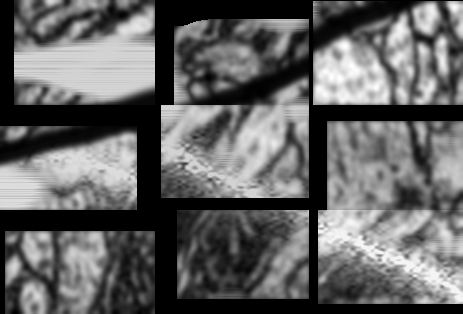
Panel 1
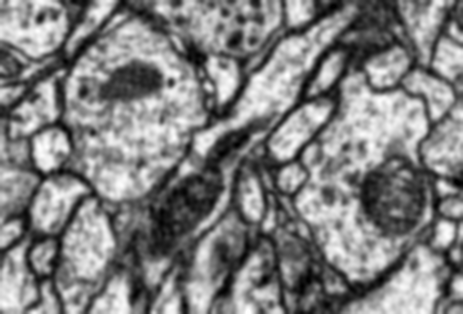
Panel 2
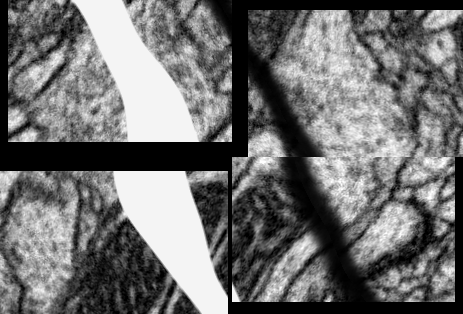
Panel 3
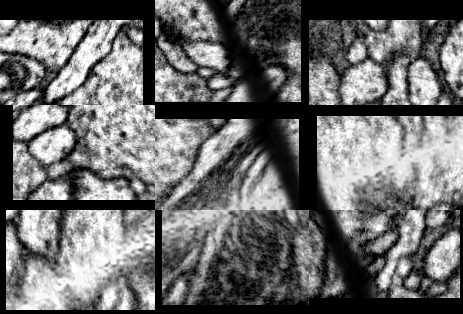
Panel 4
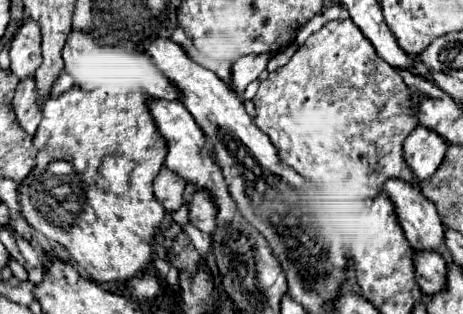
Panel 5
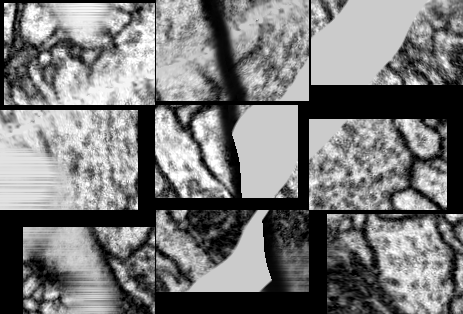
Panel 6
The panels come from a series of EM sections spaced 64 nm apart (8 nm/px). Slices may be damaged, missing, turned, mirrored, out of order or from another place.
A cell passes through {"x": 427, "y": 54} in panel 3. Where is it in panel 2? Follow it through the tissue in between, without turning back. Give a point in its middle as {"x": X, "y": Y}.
{"x": 451, "y": 60}

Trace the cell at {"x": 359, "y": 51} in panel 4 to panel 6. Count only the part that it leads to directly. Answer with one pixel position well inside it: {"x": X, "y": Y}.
{"x": 113, "y": 22}

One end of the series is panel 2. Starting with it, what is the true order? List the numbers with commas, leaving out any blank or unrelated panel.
2, 5, 4, 1, 6, 3

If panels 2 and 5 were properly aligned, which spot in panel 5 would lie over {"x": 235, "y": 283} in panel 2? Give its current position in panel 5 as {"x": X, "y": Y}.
{"x": 230, "y": 287}

